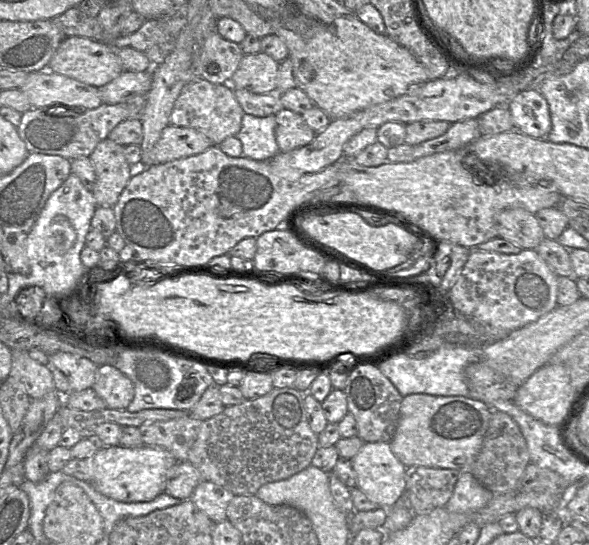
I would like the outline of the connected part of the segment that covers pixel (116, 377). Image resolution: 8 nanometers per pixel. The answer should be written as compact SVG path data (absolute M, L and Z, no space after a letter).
M99 365L92 389L109 409L127 409L134 397L133 382L111 365Z

